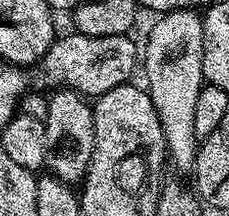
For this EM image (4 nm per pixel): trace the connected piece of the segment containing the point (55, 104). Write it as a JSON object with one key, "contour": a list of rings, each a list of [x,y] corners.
{"contour":[[[63,87],[55,90],[56,94],[48,97],[48,110],[43,121],[46,131],[46,169],[53,177],[60,181],[65,181],[67,185],[75,186],[83,182],[84,176],[88,174],[90,159],[94,155],[94,115],[92,114],[92,105],[89,98],[82,93],[75,93],[73,89]]]}

